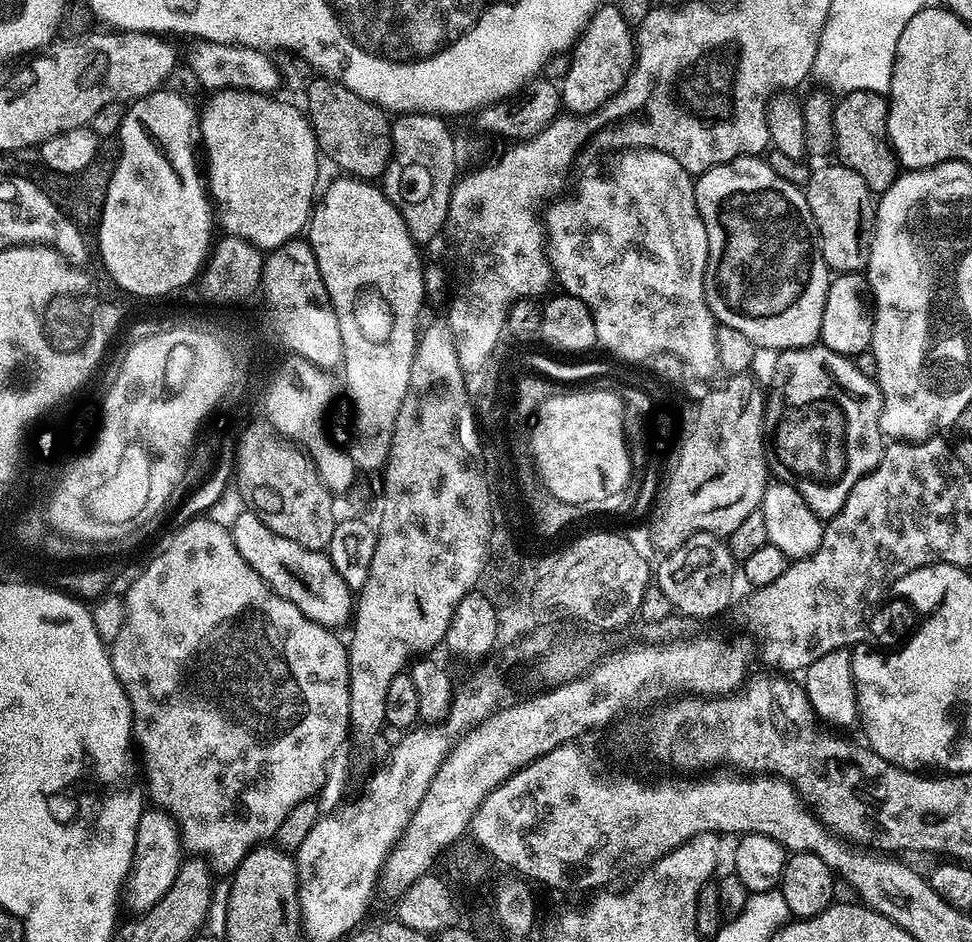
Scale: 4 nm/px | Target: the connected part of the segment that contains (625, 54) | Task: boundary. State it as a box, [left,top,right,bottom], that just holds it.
[558,3,634,114]

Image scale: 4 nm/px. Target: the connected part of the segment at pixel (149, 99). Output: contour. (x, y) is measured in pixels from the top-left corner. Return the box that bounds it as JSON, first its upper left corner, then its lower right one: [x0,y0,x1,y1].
[102,88,214,300]

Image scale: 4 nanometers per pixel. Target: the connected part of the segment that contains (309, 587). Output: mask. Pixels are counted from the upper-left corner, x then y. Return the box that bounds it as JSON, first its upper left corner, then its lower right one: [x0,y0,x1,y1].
[230,511,354,626]

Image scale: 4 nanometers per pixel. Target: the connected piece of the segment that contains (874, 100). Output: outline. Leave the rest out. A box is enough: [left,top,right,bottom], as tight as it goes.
[835,90,898,194]

